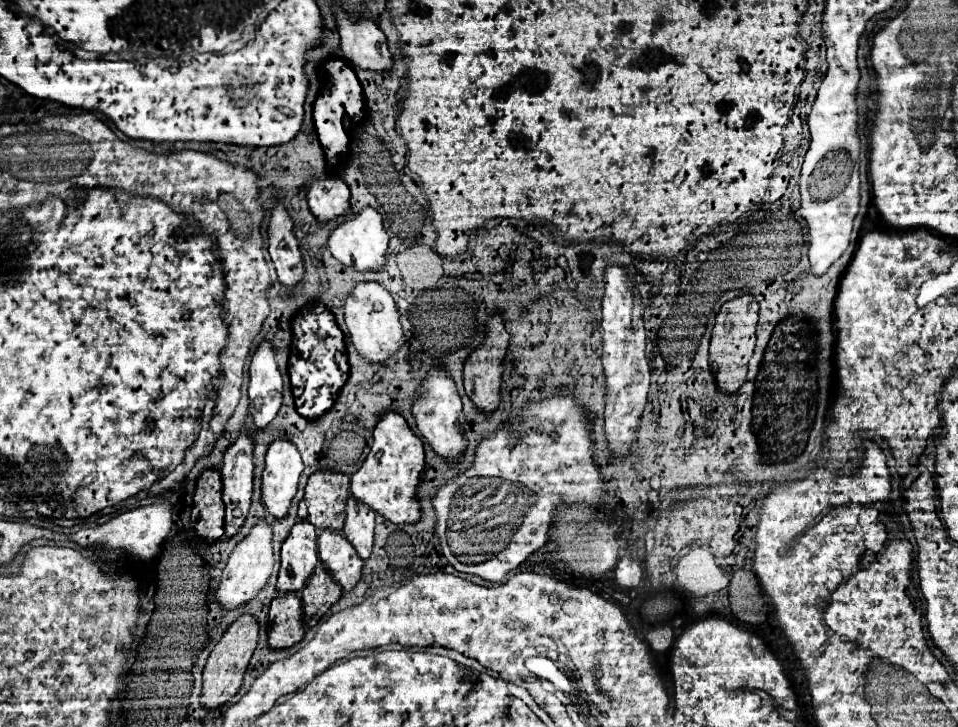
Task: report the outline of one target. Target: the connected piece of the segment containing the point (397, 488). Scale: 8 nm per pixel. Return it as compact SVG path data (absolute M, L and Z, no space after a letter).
M387 412L375 428L375 442L367 460L351 476L351 496L393 524L415 524L421 518L421 506L415 494L423 478L423 470L425 454L421 438L409 430L407 422L399 414Z

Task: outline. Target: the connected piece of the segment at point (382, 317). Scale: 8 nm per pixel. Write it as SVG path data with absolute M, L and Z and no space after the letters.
M363 282L355 286L355 292L345 302L345 324L351 334L351 342L361 358L371 364L385 364L403 346L403 328L399 322L399 310L391 294L377 282Z

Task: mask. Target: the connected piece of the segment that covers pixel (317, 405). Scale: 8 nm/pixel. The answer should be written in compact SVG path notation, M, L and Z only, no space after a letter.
M313 304L311 308L303 308L301 314L293 320L293 346L291 346L291 358L289 358L289 376L293 384L293 396L295 396L295 406L301 416L307 420L317 420L325 412L331 410L335 404L335 398L339 396L341 388L345 386L349 378L349 364L347 364L347 352L345 352L345 342L343 342L343 332L339 330L335 316L323 308L323 304Z

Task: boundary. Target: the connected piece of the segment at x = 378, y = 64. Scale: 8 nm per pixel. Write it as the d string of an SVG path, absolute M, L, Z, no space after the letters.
M335 8L335 16L341 34L343 58L353 68L373 70L379 74L393 68L393 54L387 48L385 34L377 28L375 22L351 22L341 8Z

